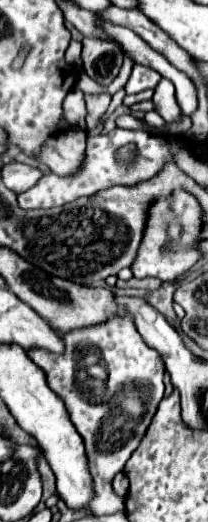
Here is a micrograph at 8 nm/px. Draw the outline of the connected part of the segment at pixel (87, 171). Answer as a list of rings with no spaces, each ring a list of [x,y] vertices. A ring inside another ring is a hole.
[[[115,127],[113,131],[109,131],[105,135],[95,135],[95,137],[91,135],[87,139],[87,151],[85,151],[83,165],[75,171],[75,175],[69,175],[69,177],[59,177],[53,173],[45,175],[35,187],[31,187],[29,191],[23,191],[19,195],[19,207],[23,207],[23,209],[59,207],[69,201],[75,201],[77,197],[95,195],[97,191],[111,187],[111,185],[133,185],[133,183],[151,179],[153,175],[157,175],[157,171],[161,171],[163,163],[173,159],[169,149],[171,149],[169,143],[165,143],[161,137],[155,137],[147,131],[131,131],[131,129]],[[129,143],[135,145],[135,155],[129,163],[119,163],[115,153]]]

